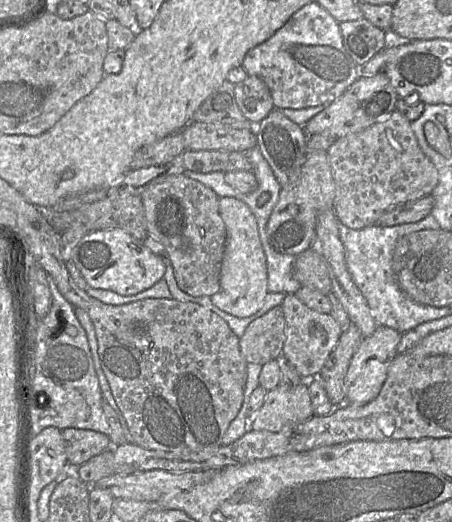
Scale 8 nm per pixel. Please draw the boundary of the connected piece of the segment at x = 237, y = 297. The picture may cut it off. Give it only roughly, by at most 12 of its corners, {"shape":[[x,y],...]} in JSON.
{"shape":[[219,198],[226,227],[215,306],[239,318],[264,304],[267,264],[242,201]]}

